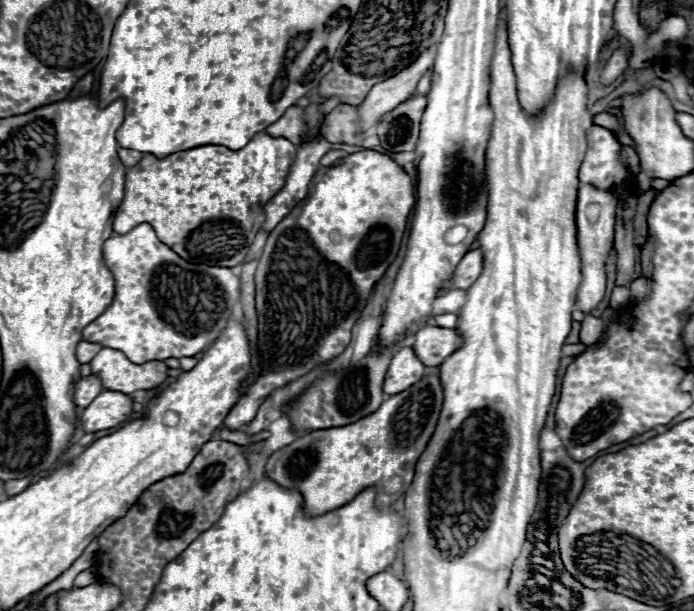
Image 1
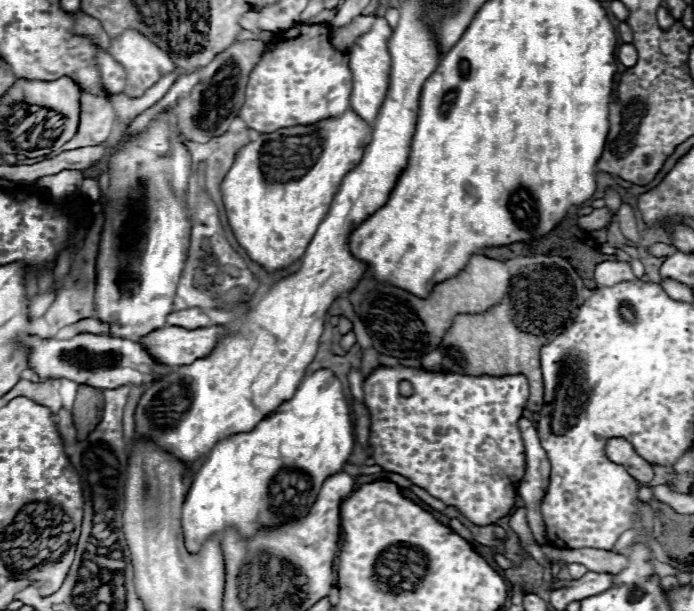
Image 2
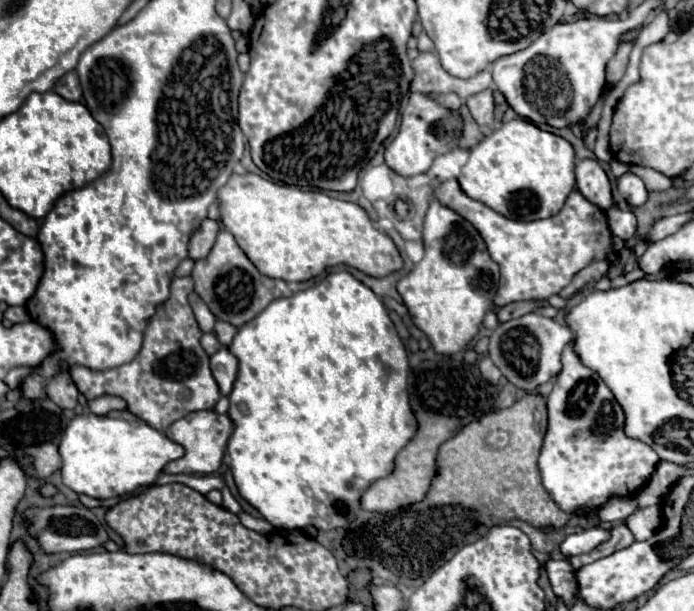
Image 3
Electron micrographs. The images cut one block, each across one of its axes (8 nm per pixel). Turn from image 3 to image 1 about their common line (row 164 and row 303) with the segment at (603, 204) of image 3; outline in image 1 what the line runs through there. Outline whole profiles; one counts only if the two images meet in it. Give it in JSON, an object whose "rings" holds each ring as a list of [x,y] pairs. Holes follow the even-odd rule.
{"rings":[[[580,186],[576,204],[576,226],[578,226],[578,248],[582,254],[582,284],[576,294],[576,304],[582,312],[592,312],[604,298],[606,292],[606,260],[614,248],[614,222],[616,222],[616,194],[598,190],[594,186]]]}

